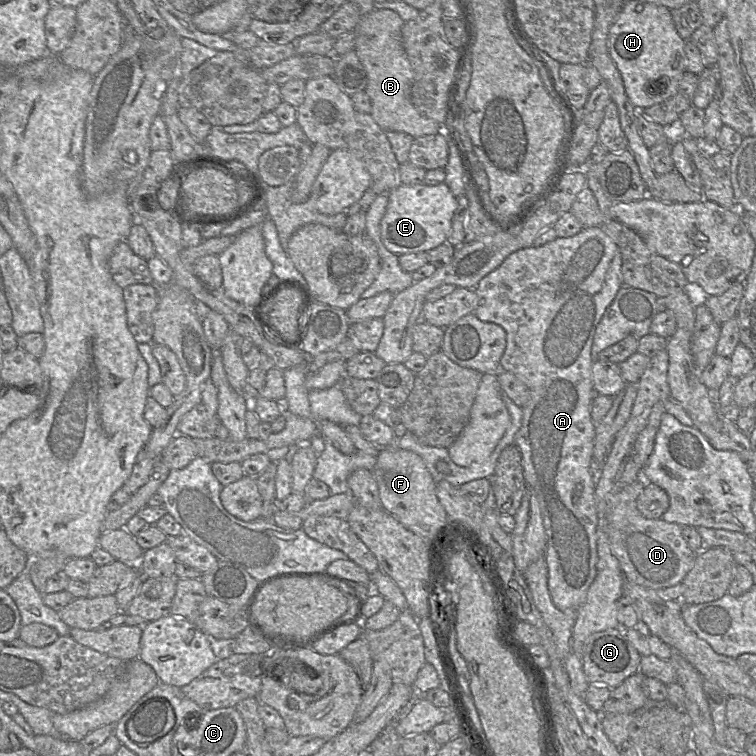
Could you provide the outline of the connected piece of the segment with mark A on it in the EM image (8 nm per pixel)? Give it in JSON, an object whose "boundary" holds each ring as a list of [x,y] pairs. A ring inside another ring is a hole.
{"boundary":[[[600,226],[584,227],[571,237],[557,237],[541,246],[529,246],[519,249],[505,258],[499,267],[483,277],[473,288],[478,296],[478,304],[473,314],[481,321],[500,325],[507,334],[506,348],[500,360],[500,370],[508,371],[518,376],[529,389],[529,400],[522,407],[522,424],[517,431],[514,444],[522,456],[522,466],[526,484],[536,493],[540,505],[543,526],[546,534],[546,549],[544,556],[548,569],[548,589],[554,604],[559,609],[578,609],[586,600],[587,592],[597,574],[597,509],[595,500],[596,476],[591,470],[596,423],[591,418],[591,405],[596,395],[592,380],[592,364],[596,357],[592,355],[592,343],[596,327],[605,310],[612,303],[622,286],[622,257],[618,246],[602,230]]]}

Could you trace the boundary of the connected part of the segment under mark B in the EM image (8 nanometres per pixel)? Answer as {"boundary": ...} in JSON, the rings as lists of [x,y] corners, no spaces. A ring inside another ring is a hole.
{"boundary":[[[374,9],[355,28],[355,51],[367,75],[364,89],[371,100],[371,116],[384,132],[404,132],[413,138],[442,132],[442,125],[422,115],[411,101],[414,72],[402,45],[405,21],[393,10]]]}

